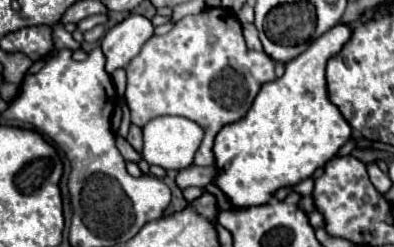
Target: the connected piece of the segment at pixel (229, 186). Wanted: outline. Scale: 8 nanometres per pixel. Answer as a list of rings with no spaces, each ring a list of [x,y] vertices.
[[[336,23],[328,29],[286,65],[286,73],[280,79],[260,89],[244,119],[226,125],[218,133],[214,155],[220,175],[216,185],[236,207],[268,203],[276,189],[312,177],[316,169],[324,167],[350,141],[352,127],[328,99],[326,63],[342,51],[352,37],[352,29],[354,23]]]

